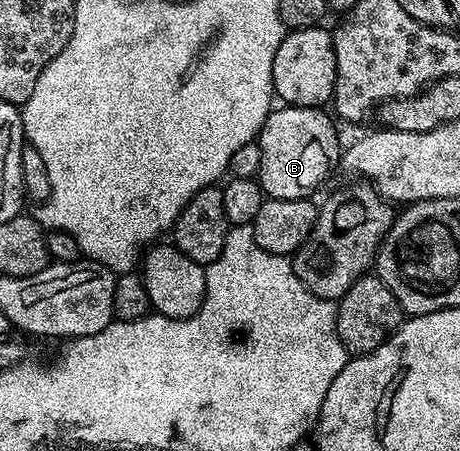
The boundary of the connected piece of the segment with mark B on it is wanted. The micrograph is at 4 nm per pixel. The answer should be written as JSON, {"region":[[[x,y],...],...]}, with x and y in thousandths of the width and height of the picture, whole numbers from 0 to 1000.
{"region":[[[624,233],[602,235],[587,248],[578,259],[578,268],[570,277],[561,302],[561,319],[567,330],[567,370],[561,386],[561,404],[567,419],[572,419],[576,435],[587,441],[667,441],[680,428],[676,424],[687,424],[696,415],[696,404],[711,392],[722,379],[722,368],[728,373],[737,364],[739,348],[743,341],[743,315],[739,317],[739,299],[730,293],[730,282],[722,275],[724,257],[711,255],[711,244],[691,237],[630,237]]]}

